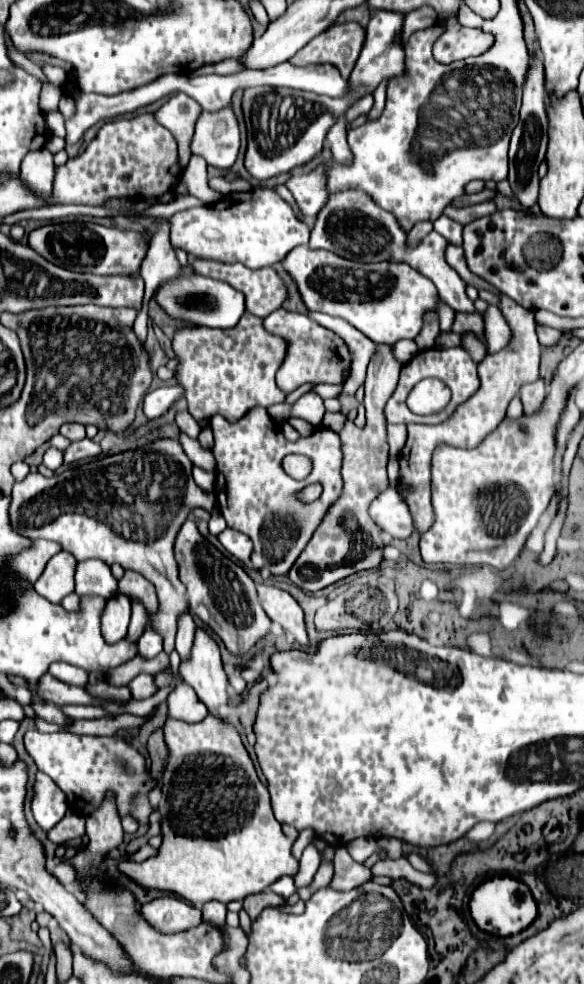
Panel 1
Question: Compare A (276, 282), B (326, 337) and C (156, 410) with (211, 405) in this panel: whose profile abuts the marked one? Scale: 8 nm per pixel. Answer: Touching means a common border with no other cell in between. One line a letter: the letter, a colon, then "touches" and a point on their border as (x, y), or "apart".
A: touches (254, 315)
B: touches (283, 357)
C: touches (182, 385)

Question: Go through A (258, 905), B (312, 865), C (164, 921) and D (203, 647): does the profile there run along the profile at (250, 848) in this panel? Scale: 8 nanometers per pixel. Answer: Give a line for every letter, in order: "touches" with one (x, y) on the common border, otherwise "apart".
A: touches (255, 893)
B: touches (298, 868)
C: touches (186, 900)
D: touches (214, 716)

